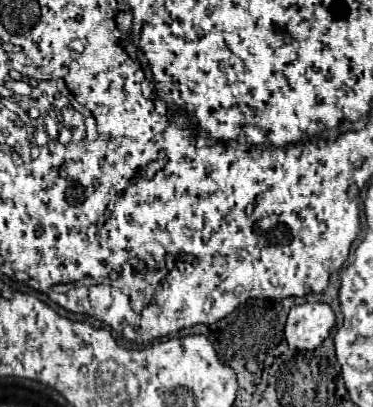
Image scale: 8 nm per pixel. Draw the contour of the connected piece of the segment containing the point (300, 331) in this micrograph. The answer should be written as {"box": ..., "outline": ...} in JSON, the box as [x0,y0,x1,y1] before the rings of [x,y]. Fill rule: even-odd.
{"box":[285,303,335,349],"outline":[[[301,303],[289,311],[285,339],[291,349],[315,349],[327,339],[333,325],[335,313],[327,303]]]}

